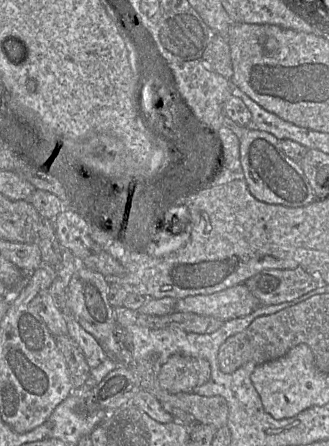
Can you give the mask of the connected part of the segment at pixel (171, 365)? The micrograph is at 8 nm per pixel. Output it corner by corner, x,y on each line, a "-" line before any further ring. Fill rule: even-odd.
176,353
161,366
157,381
170,393
192,393
210,376
211,367
206,359

